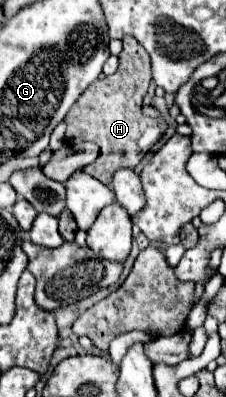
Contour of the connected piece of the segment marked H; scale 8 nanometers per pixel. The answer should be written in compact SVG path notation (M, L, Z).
M124 38L124 50L120 52L120 68L116 74L106 76L90 84L86 94L78 98L66 116L66 142L78 144L92 140L100 146L100 158L86 166L86 172L98 178L102 184L110 184L112 174L120 168L136 168L144 154L166 132L162 118L148 118L140 112L142 100L150 86L150 58L142 50L136 38Z

